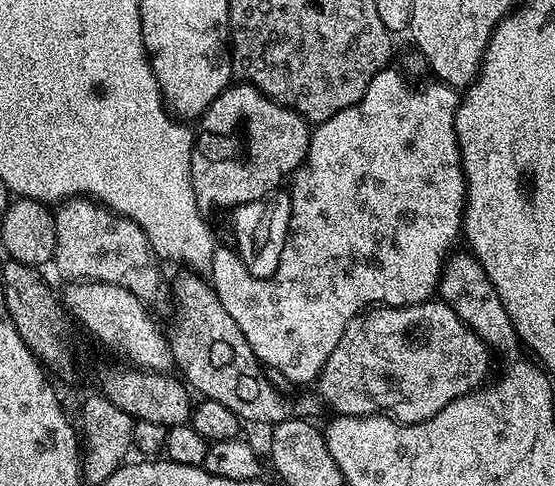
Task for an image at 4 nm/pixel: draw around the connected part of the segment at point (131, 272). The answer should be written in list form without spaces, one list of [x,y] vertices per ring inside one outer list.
[[[71,199],[61,202],[54,213],[54,226],[56,227],[56,251],[52,262],[53,268],[58,268],[64,276],[70,277],[71,282],[99,281],[109,285],[119,285],[132,295],[146,302],[147,306],[154,304],[162,297],[162,269],[160,258],[150,246],[150,240],[135,221],[126,217],[115,216],[104,205],[89,199]]]

